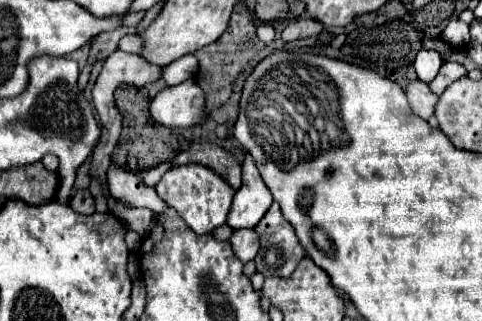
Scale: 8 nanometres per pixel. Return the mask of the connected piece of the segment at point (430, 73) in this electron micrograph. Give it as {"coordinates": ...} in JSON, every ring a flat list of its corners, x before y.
{"coordinates":[[420,49,418,55,416,55,416,61,414,61,416,75,424,83,428,83,428,81,432,81,436,77,440,65,442,65,440,55,436,51,428,51,428,49]]}

